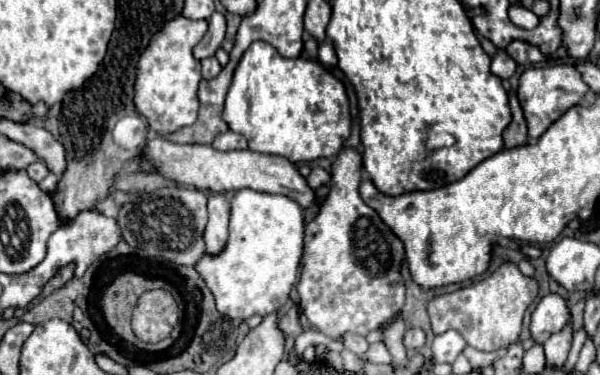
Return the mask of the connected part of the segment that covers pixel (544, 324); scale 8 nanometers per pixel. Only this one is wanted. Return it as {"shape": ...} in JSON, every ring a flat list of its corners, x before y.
{"shape":[[549,293,531,315,531,337,537,343,543,343,553,333,559,333,567,323,571,323,571,309,567,301,557,293]]}

